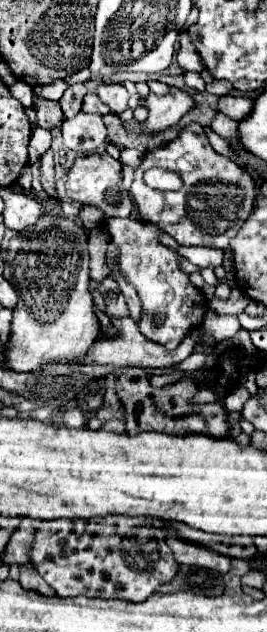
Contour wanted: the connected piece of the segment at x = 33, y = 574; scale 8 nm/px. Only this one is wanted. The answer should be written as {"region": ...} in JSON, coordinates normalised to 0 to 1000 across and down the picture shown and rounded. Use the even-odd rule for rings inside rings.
{"region":[[[90,896],[90,899],[82,899],[75,924],[82,924],[90,934],[127,934],[127,937],[150,937],[150,940],[165,940],[165,943],[210,943],[202,930],[195,930],[187,924],[172,924],[120,896]]]}

